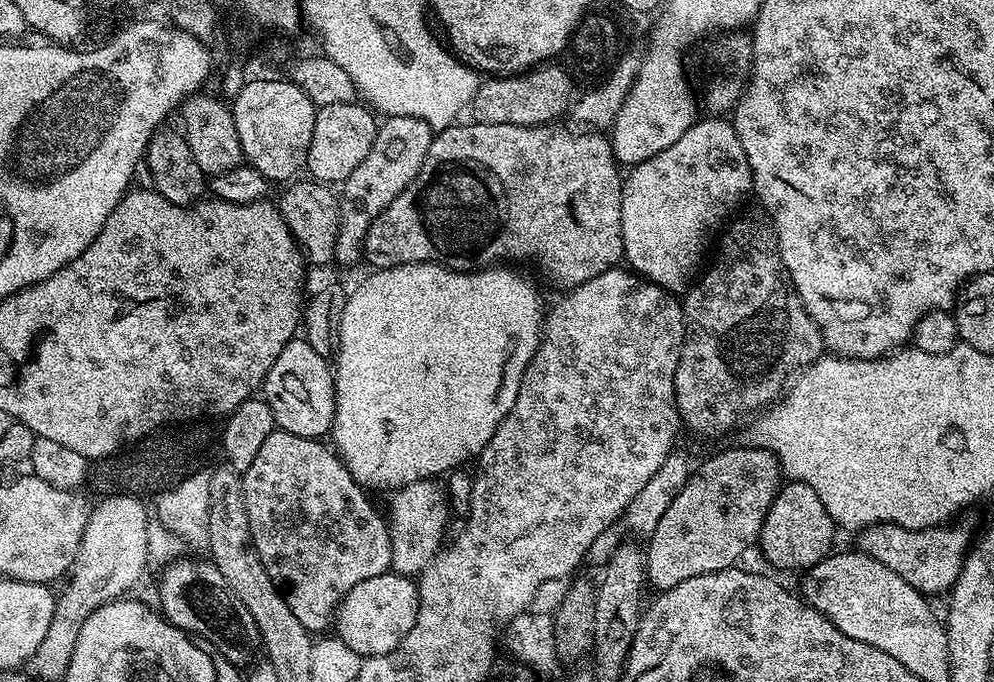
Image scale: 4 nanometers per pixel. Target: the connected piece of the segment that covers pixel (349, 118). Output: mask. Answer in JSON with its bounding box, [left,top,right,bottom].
[307,102,378,186]

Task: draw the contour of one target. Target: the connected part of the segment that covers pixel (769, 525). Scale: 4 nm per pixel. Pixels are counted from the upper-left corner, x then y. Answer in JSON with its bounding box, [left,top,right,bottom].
[758,482,837,570]

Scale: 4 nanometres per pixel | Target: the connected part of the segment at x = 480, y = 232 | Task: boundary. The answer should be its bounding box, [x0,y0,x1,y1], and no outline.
[364,122,624,286]

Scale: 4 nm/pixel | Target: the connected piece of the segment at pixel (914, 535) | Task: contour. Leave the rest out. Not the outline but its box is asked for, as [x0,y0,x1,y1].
[859,524,970,594]

